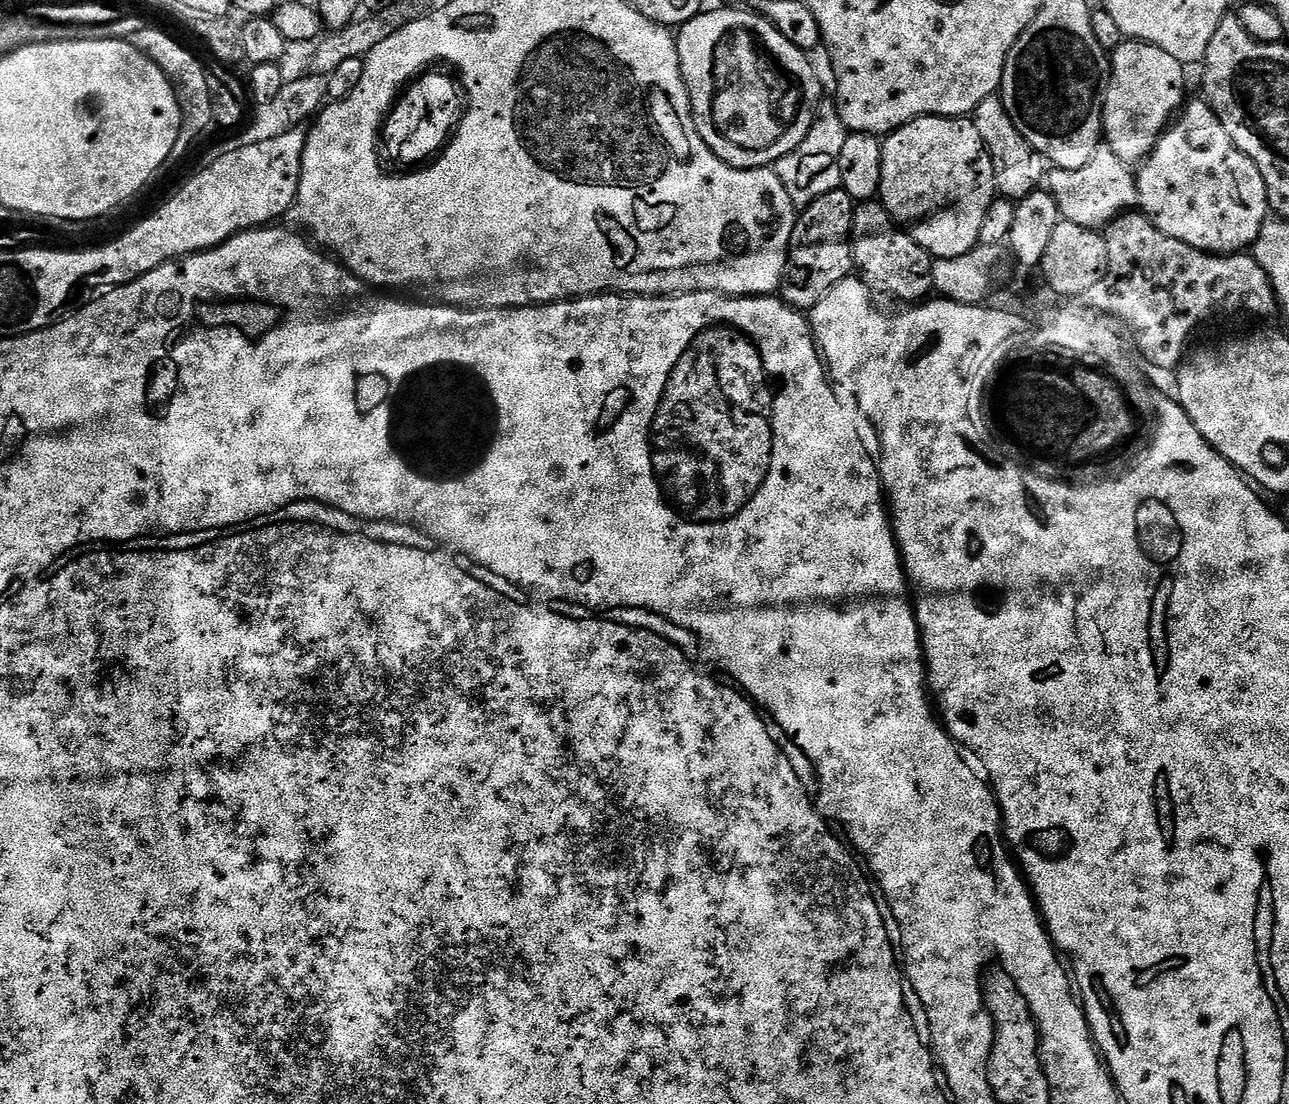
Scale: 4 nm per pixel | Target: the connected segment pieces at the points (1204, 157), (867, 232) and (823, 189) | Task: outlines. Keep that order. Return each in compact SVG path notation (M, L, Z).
M1189 99L1183 105L1179 115L1169 123L1163 134L1160 135L1160 141L1152 147L1150 155L1139 165L1138 171L1135 173L1138 208L1148 221L1154 226L1158 226L1158 230L1162 230L1162 234L1166 234L1166 238L1178 238L1178 242L1186 242L1186 246L1194 246L1203 252L1240 254L1255 245L1256 240L1260 237L1264 221L1269 219L1270 209L1268 207L1268 195L1266 194L1266 182L1262 178L1262 174L1258 174L1258 166L1254 166L1254 162L1250 158L1246 158L1246 154L1242 154L1242 150L1238 150L1238 146L1234 146L1234 142L1230 142L1230 134L1226 134L1226 126L1222 126L1222 122L1216 116L1216 112L1211 105L1208 104L1207 99L1199 99Z
M865 200L855 205L852 213L852 263L873 294L880 295L881 292L896 300L923 301L933 291L932 262L933 257L908 236L883 204Z
M825 99L806 138L802 138L800 145L790 154L776 161L774 170L780 175L782 186L786 186L786 194L790 194L792 205L797 210L803 210L810 202L822 198L822 194L830 194L840 187L838 158L842 154L848 133L840 117L837 101Z

